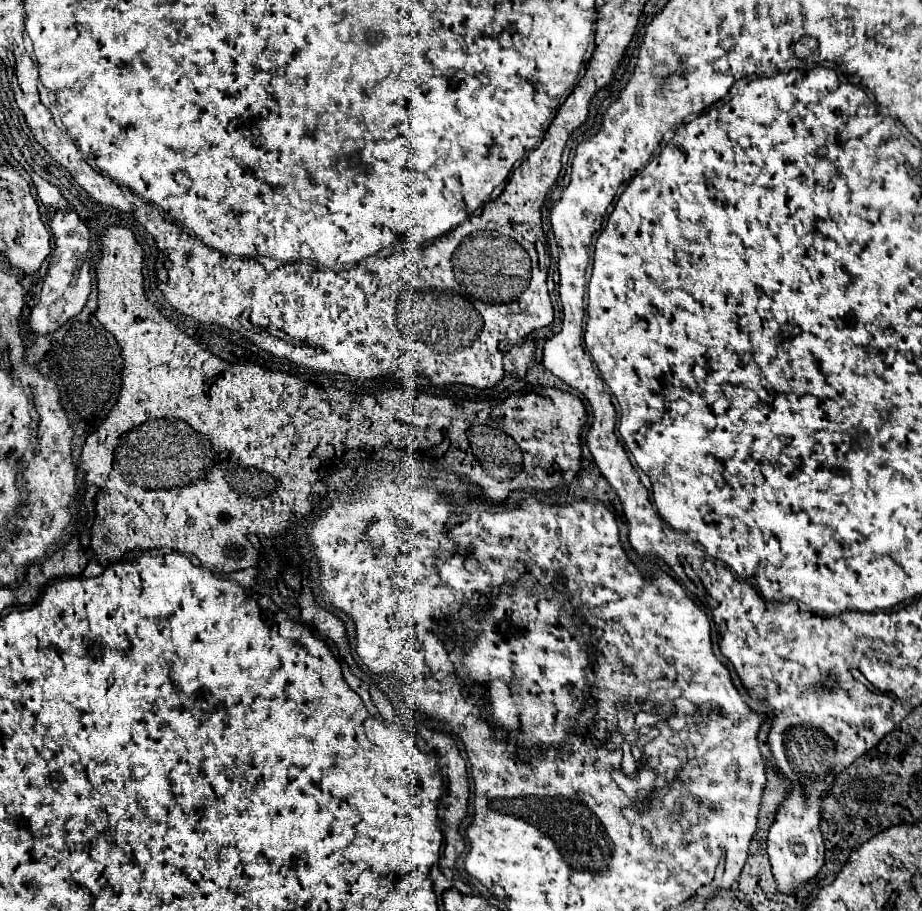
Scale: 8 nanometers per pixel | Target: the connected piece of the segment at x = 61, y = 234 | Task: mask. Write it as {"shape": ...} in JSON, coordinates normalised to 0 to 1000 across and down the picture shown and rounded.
{"shape":[[[36,188],[31,192],[34,192],[36,203],[40,207],[40,216],[51,232],[51,243],[53,243],[53,249],[55,249],[55,256],[57,256],[57,267],[60,267],[57,276],[55,276],[51,304],[47,306],[47,317],[44,317],[42,333],[34,339],[34,348],[31,348],[34,363],[40,366],[40,368],[51,368],[51,366],[60,363],[64,357],[70,357],[77,348],[86,346],[88,339],[92,337],[94,324],[99,319],[97,251],[86,240],[81,229],[68,218],[68,214],[64,212],[62,205],[51,201],[42,192],[38,192]]]}

